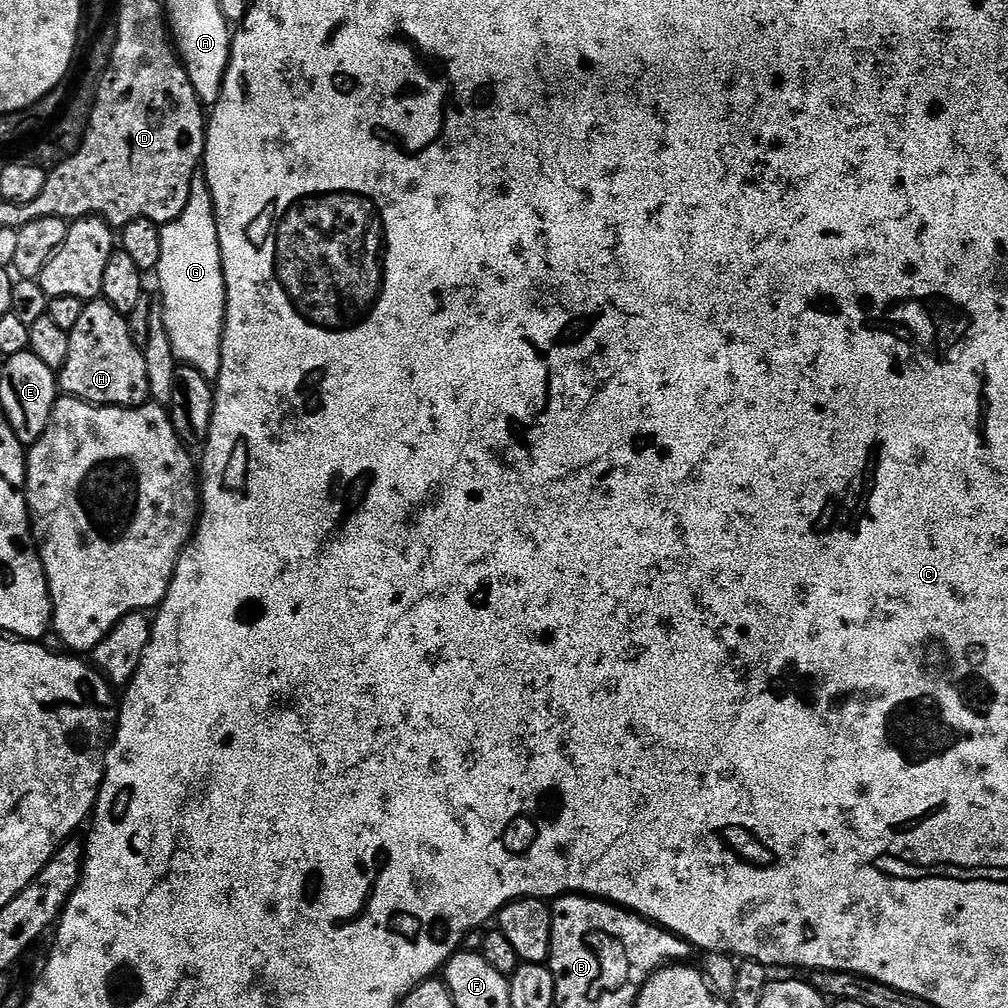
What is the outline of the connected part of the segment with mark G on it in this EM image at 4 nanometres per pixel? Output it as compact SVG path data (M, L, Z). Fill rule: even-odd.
M203 179L193 180L186 210L182 210L177 220L161 227L160 237L162 258L154 276L160 279L164 329L170 338L170 346L181 365L198 370L208 380L215 381L222 366L224 315L228 299L212 191Z

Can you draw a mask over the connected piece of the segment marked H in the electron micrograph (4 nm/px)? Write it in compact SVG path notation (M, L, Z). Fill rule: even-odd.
M102 298L85 303L78 326L68 333L70 354L58 370L58 388L88 404L110 408L138 408L149 403L146 358L130 338L127 319Z

